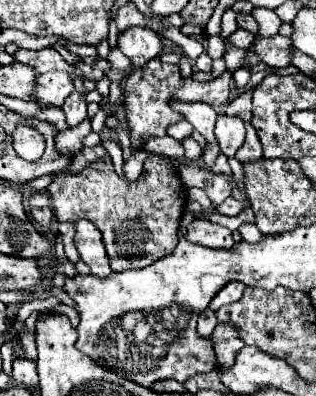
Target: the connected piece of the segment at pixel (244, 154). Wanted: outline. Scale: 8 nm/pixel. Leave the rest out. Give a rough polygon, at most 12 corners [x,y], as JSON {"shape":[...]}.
{"shape":[[247,123],[247,139],[235,159],[253,163],[263,159],[257,131]]}

